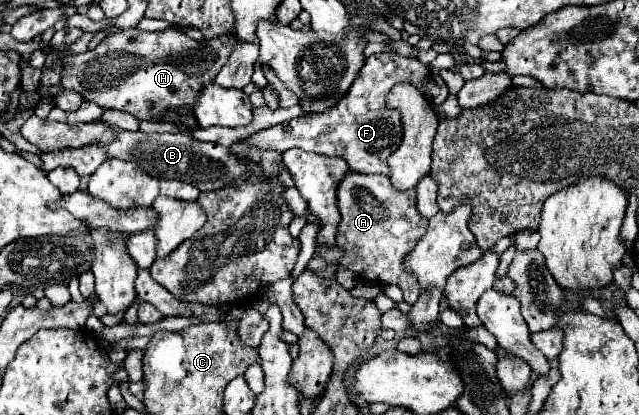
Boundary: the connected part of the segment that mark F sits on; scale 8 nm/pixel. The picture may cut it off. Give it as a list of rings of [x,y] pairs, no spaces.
[[[395,53],[371,55],[361,67],[349,93],[345,95],[345,99],[341,99],[337,107],[319,115],[297,117],[281,125],[267,127],[245,139],[245,143],[257,145],[259,149],[275,149],[279,153],[299,147],[303,151],[313,151],[327,157],[341,157],[347,161],[349,169],[357,173],[389,175],[387,157],[395,151],[395,147],[399,147],[403,127],[401,127],[401,115],[385,105],[385,97],[391,91],[391,87],[401,81],[409,81],[423,91],[423,81],[427,75],[429,75],[427,67],[417,59],[401,57]]]

